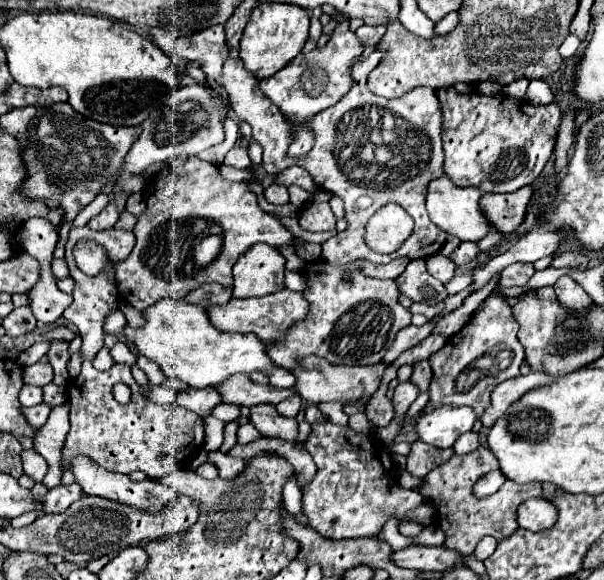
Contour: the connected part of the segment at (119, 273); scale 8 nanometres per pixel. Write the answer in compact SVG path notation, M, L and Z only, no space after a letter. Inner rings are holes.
M197 155L189 157L181 167L171 169L169 177L157 177L145 195L147 209L139 215L139 221L135 225L135 247L131 255L115 265L115 277L119 285L121 297L137 307L137 309L147 309L155 305L161 299L177 297L181 299L187 295L191 289L197 289L203 283L221 283L223 287L231 287L231 269L237 263L237 259L251 249L255 243L267 243L271 247L281 247L281 245L295 245L295 235L279 223L273 215L265 213L257 205L257 197L245 183L227 183L221 179L217 165L201 161ZM207 235L219 235L223 241L223 247L219 255L205 267L199 267L193 259L193 249L197 243L201 243Z

